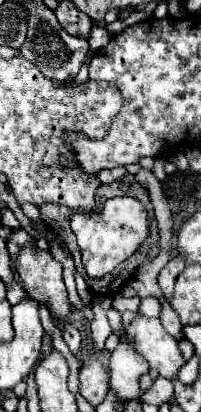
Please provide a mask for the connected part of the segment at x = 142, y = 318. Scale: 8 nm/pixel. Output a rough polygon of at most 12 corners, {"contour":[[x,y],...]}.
{"contour":[[134,311],[126,335],[152,369],[176,377],[184,359],[160,319]]}

